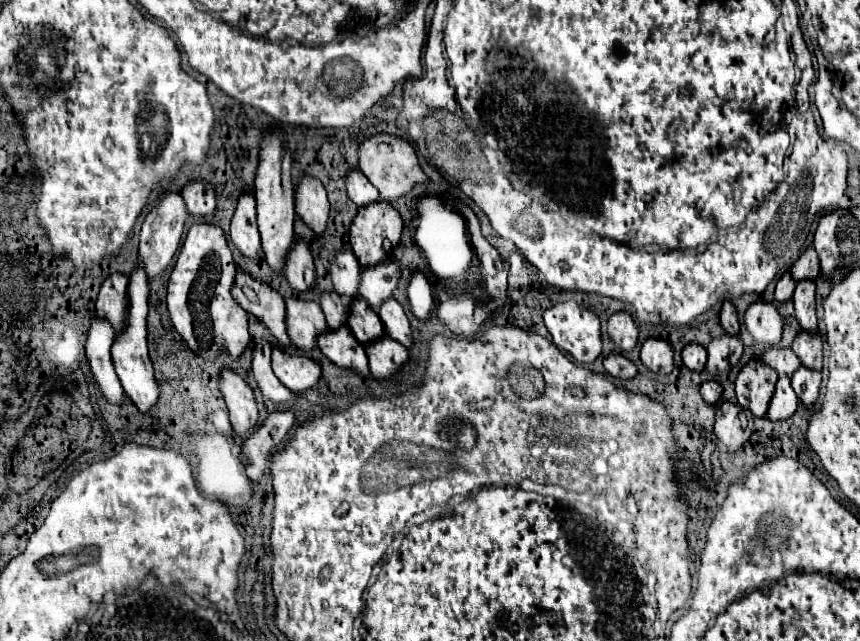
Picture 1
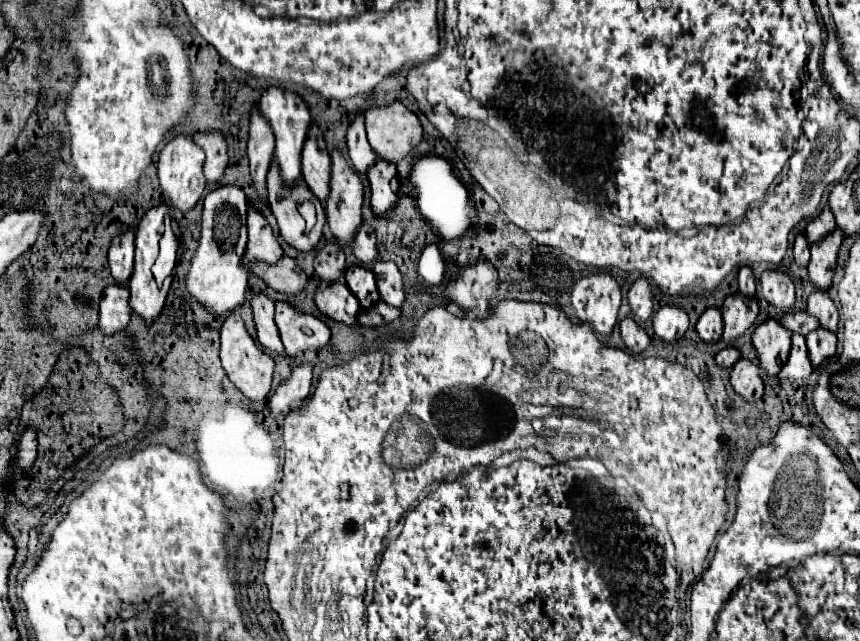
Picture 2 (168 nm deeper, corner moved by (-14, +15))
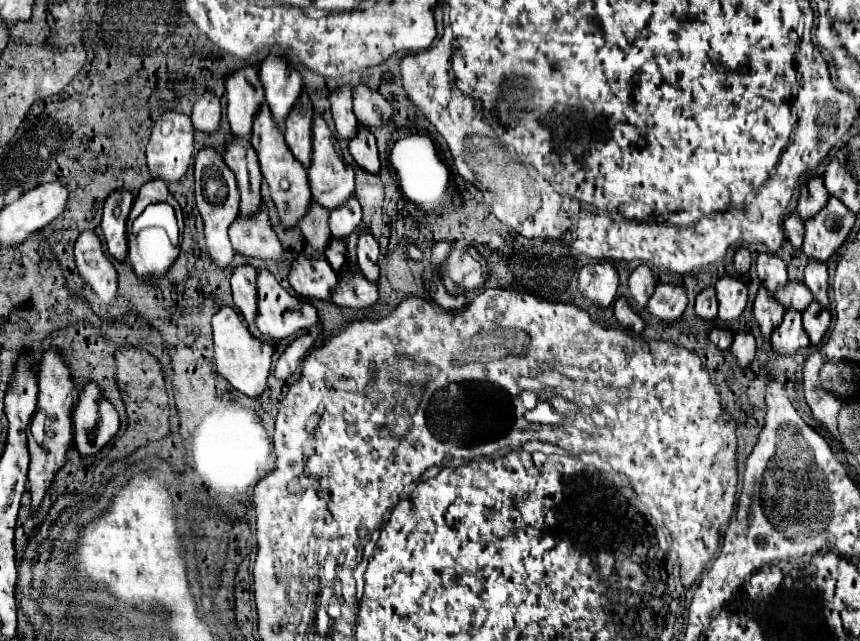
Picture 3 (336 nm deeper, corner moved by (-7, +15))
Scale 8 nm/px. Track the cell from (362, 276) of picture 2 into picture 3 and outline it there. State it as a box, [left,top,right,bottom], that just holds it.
[324,239,346,271]

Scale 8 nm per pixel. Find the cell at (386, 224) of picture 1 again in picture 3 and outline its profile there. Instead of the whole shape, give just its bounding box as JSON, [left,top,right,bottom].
[348,125,380,173]

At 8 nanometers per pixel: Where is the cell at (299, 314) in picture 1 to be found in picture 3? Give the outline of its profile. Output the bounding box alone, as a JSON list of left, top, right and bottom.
[228,203,282,261]

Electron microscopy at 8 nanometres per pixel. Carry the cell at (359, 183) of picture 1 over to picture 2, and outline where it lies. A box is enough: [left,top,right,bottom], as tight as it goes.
[347,119,379,175]

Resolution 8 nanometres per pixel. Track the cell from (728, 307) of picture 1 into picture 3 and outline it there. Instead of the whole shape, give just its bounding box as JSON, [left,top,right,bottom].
[734,247,750,273]

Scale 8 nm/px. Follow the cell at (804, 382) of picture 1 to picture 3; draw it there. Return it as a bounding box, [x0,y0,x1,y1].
[802,301,830,345]

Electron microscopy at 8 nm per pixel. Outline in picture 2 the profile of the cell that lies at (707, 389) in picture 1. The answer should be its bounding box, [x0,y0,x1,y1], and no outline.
[717,347,739,369]

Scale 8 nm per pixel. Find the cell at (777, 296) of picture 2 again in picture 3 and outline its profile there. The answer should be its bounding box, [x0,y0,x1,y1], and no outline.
[756,253,788,293]

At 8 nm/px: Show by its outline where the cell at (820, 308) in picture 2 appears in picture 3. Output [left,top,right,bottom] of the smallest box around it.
[804,261,828,307]

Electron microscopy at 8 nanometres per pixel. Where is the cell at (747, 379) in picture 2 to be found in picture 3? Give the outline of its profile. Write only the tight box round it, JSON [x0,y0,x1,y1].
[730,331,756,367]

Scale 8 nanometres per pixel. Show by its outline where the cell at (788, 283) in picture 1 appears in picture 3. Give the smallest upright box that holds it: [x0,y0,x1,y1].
[784,213,804,249]

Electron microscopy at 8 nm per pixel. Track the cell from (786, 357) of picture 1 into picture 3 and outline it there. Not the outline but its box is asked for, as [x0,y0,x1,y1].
[774,279,812,311]

